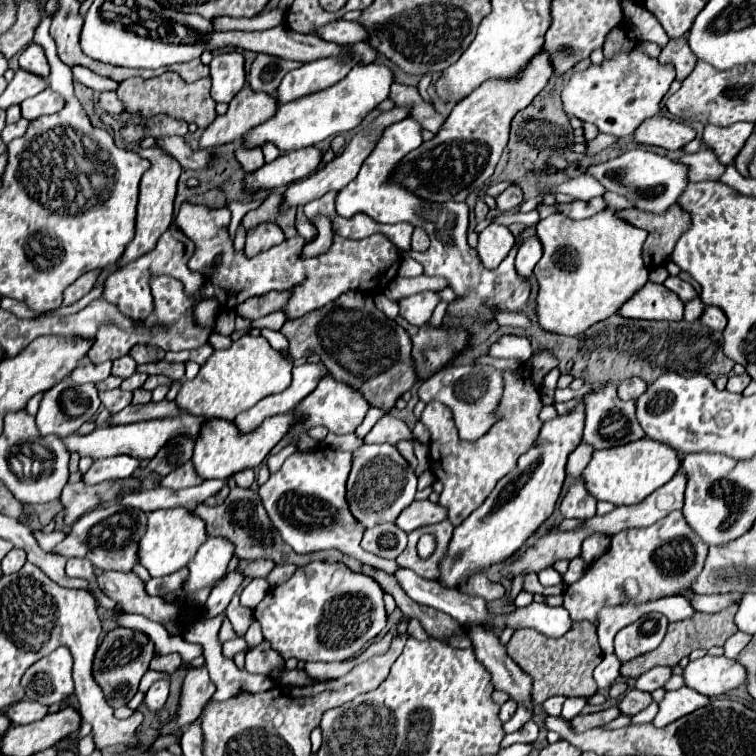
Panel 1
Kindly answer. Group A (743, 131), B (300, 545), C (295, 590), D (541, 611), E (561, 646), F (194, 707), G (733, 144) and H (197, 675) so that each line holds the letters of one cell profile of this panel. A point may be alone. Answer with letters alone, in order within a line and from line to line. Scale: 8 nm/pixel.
A G
B
C
D
E
F H

